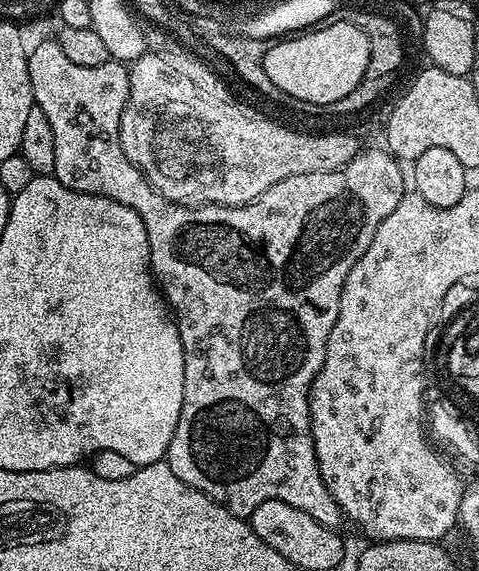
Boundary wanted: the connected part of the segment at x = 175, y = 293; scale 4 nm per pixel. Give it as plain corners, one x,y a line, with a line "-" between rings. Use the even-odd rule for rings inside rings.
56,39
41,40
37,45
30,47
27,52
29,58
29,73
31,74
31,90
33,91
33,103
39,109
43,110
43,114
47,114
47,122
51,122
51,131
55,134
55,170
53,175
56,176
59,182
63,182
63,186
67,186
76,192
83,194
91,194
92,196
102,196
103,198
111,198
115,202
123,202
123,206
131,206
131,210
135,210
135,214
139,214
139,218
143,218
143,226
147,226
147,238
149,239
149,263
153,270
153,275
164,295
165,303
169,305
176,321
177,329
181,335
183,342
183,354
185,355
185,385
183,386
183,410
179,414
179,422
175,426
175,434
171,438
171,446
167,453
167,463
171,466
171,470
175,470
175,478
179,478
187,486
191,486
195,490
199,490
203,494
207,494
217,504
224,506
228,512
247,518
255,510
255,506
260,506
263,502
271,502
278,500
279,502
287,502
287,506
295,506
299,510
303,510
303,514
311,514
311,518
315,518
315,522
319,522
323,526
334,530
340,529
343,524
341,508
333,501
331,494
327,490
327,486
323,482
323,478
319,474
319,462
315,458
315,446
313,445
313,435
309,429
309,388
313,385
314,378
319,374
319,370
323,366
323,358
327,354
327,338
331,334
331,326
335,326
335,318
339,318
339,298
343,294
343,282
347,282
347,274
351,274
351,266
355,266
355,262
359,262
359,258
363,258
363,254
367,250
367,246
371,246
371,240
375,238
375,232
379,230
379,226
389,214
391,210
395,210
395,206
399,206
399,202
407,194
407,176
401,173
402,165
399,163
396,156
388,151
382,150
380,147
369,148
358,151
355,158
351,158
351,162
347,162
347,166
343,166
339,170
331,170
330,172
320,172
319,174
295,174
291,178
283,178
283,182
275,182
275,186
271,186
271,190
267,190
264,196
258,200
252,200
250,204
240,204
232,208
231,206
219,206
218,204
204,204
198,208
188,208
186,204
176,204
167,198
163,198
149,184
149,179
133,165
127,158
127,154
123,154
123,146
119,142
119,126
121,125
121,115
127,106
127,94
129,93
129,68
124,63
118,62
112,58
103,66
75,66
75,62
69,61
63,54
63,50
57,45

